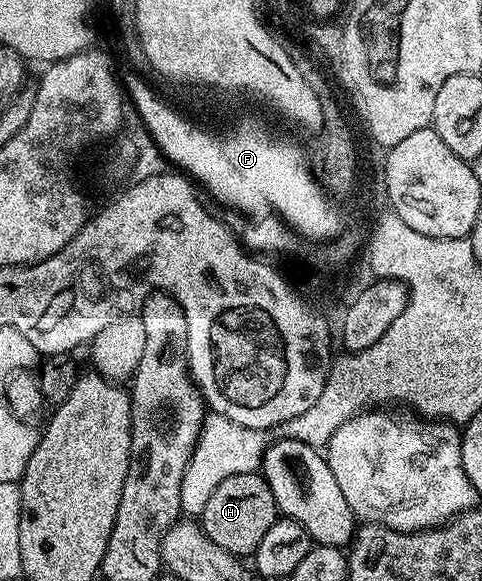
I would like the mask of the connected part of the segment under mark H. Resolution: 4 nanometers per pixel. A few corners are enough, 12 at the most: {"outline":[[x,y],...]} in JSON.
{"outline":[[264,475],[219,481],[199,522],[249,557],[278,518]]}

